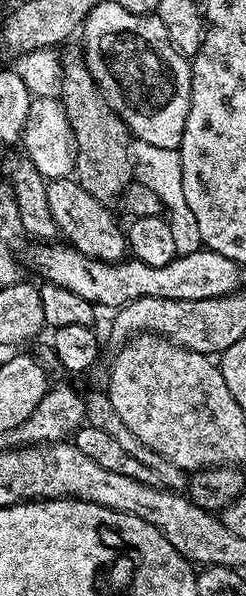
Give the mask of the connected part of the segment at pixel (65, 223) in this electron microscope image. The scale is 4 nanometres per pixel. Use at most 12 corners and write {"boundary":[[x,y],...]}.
{"boundary":[[74,178],[47,181],[59,235],[92,260],[119,261],[125,229]]}

